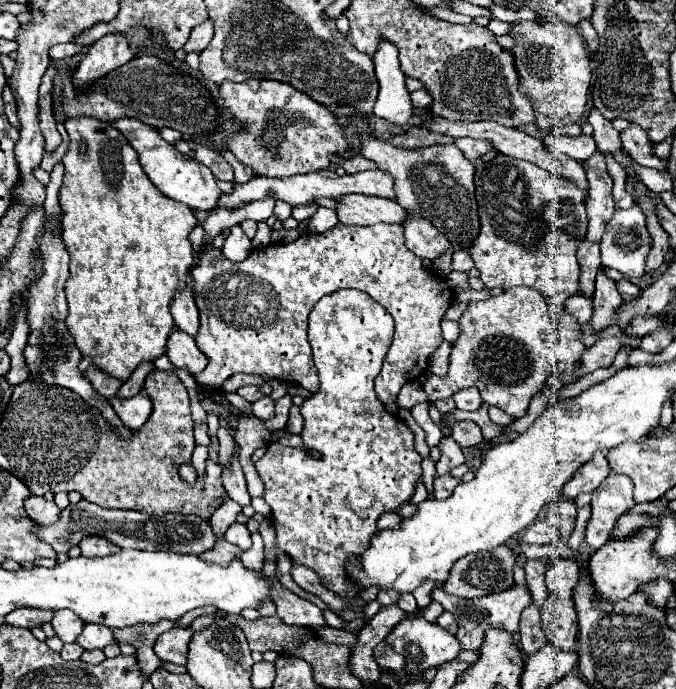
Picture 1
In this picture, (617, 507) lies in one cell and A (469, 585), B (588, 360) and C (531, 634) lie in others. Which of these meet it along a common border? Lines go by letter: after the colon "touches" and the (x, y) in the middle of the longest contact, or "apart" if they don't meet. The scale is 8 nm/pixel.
A: apart
B: apart
C: apart

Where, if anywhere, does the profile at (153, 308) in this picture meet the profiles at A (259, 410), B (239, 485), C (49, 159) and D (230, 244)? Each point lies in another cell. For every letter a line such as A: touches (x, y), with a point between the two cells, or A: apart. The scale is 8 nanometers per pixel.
A: apart
B: apart
C: touches (69, 141)
D: apart

